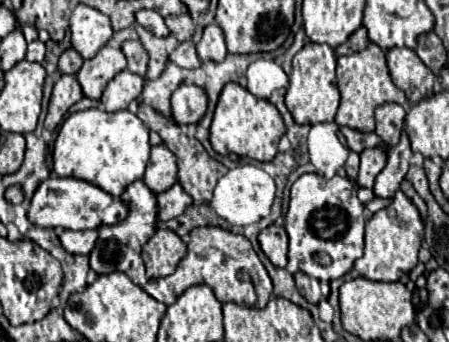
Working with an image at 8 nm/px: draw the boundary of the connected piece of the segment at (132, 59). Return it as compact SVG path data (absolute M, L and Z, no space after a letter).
M124 41L120 45L126 61L128 61L128 71L136 73L136 75L144 75L146 67L148 67L148 53L146 49L140 45L140 41Z

